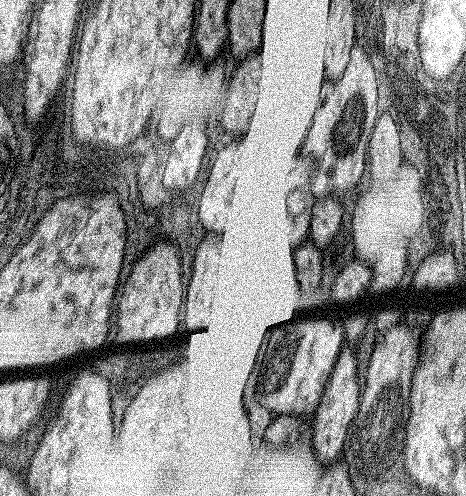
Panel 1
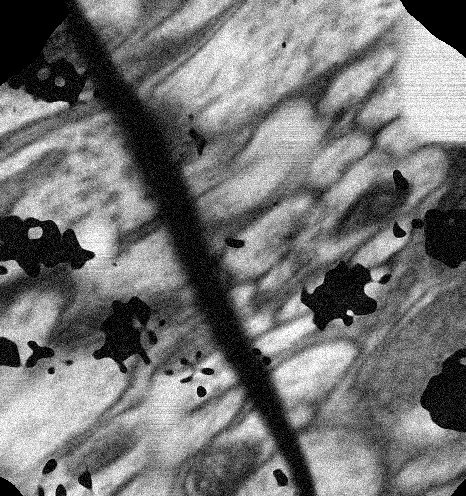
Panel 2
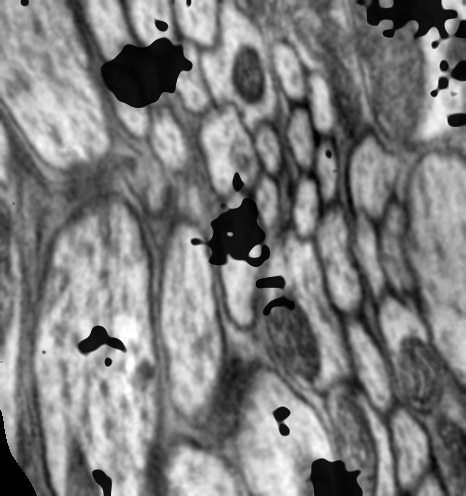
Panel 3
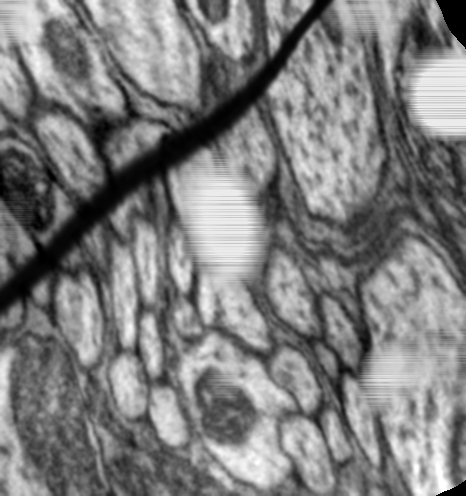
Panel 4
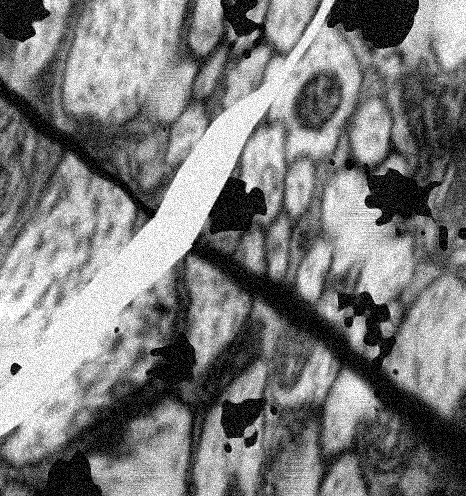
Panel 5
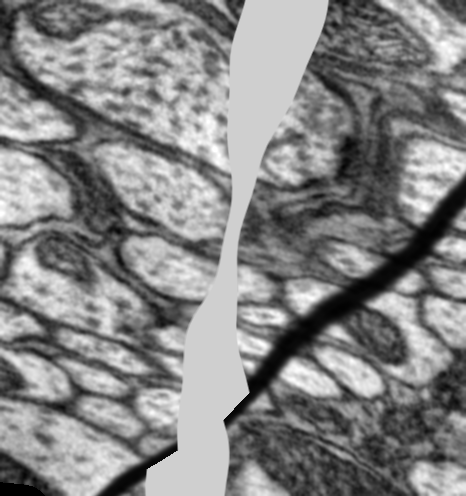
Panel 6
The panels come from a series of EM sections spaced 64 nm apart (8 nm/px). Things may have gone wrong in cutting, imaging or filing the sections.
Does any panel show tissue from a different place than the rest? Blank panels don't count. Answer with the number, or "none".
none

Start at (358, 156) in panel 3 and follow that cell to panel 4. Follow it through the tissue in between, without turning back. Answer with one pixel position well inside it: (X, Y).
(78, 312)

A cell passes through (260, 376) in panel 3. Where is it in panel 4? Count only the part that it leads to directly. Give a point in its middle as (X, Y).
(158, 49)

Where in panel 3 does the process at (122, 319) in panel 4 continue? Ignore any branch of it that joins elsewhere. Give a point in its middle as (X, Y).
(325, 166)

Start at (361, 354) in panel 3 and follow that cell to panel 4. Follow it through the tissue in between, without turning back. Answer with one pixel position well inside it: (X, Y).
(69, 147)

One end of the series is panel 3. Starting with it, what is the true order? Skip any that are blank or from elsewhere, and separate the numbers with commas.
3, 5, 1, 6, 2, 4

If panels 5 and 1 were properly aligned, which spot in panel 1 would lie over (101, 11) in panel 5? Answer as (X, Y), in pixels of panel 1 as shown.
(107, 16)

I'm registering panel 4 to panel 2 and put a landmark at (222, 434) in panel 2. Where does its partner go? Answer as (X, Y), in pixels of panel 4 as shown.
(69, 192)

